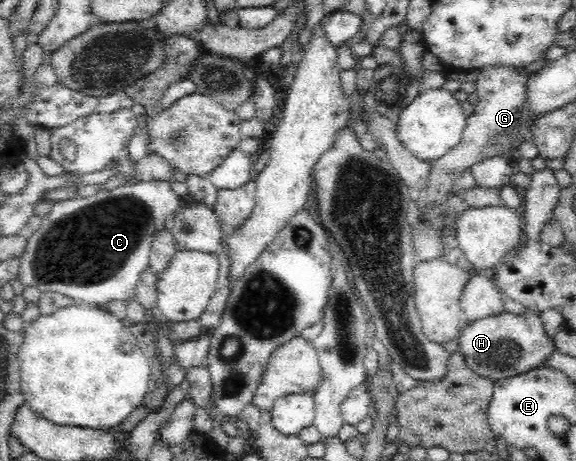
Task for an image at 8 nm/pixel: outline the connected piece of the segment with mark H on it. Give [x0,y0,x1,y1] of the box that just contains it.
[455,308,557,380]

